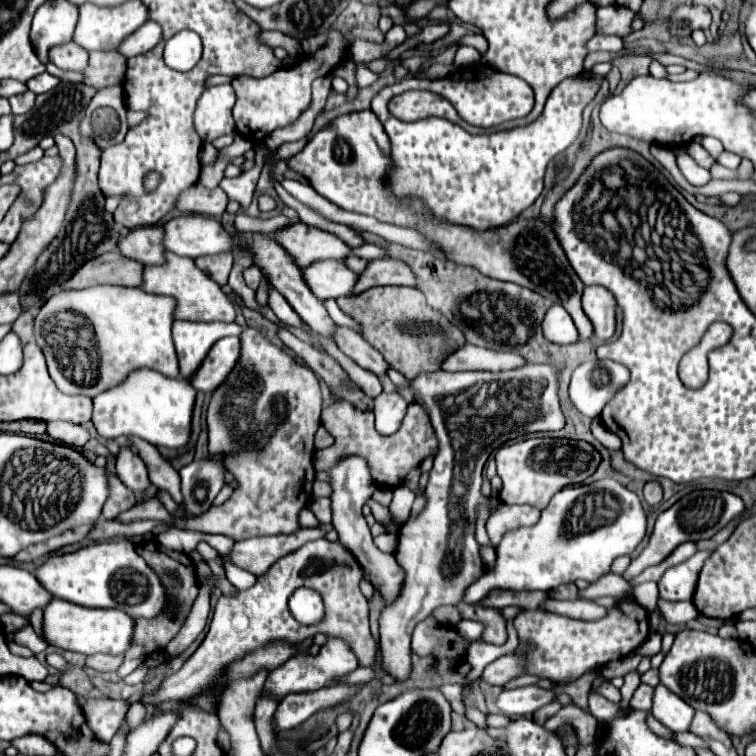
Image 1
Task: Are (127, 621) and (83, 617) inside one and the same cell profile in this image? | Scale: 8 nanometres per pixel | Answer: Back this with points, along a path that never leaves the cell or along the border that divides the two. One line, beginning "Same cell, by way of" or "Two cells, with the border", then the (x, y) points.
Same cell, by way of (113, 626), (84, 617)

